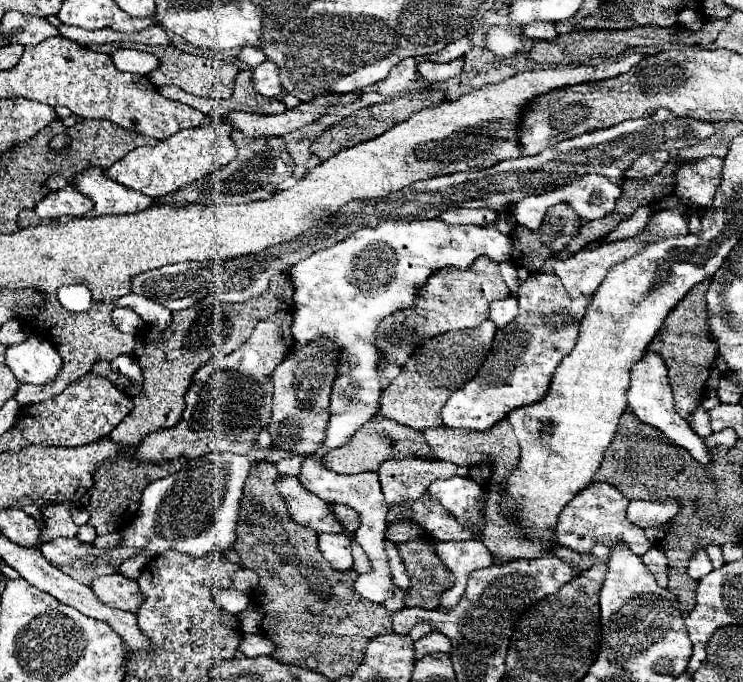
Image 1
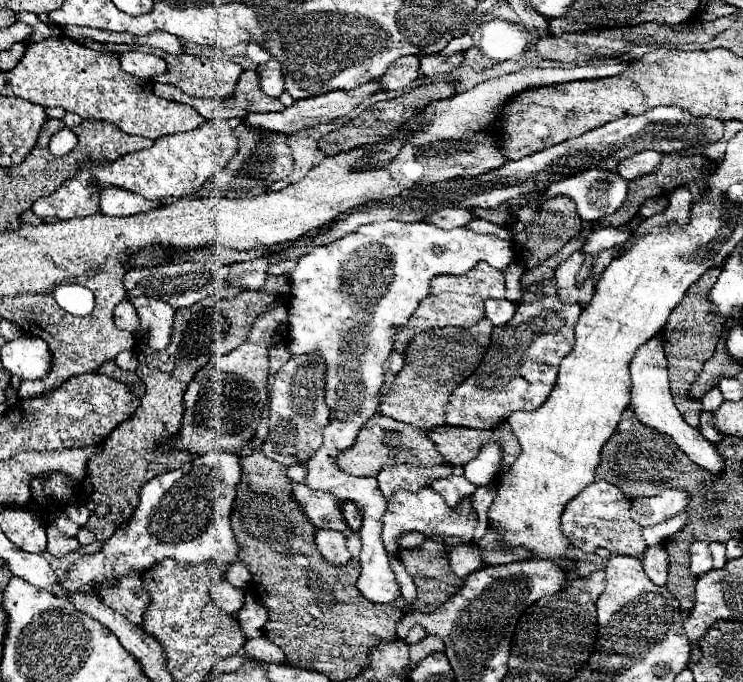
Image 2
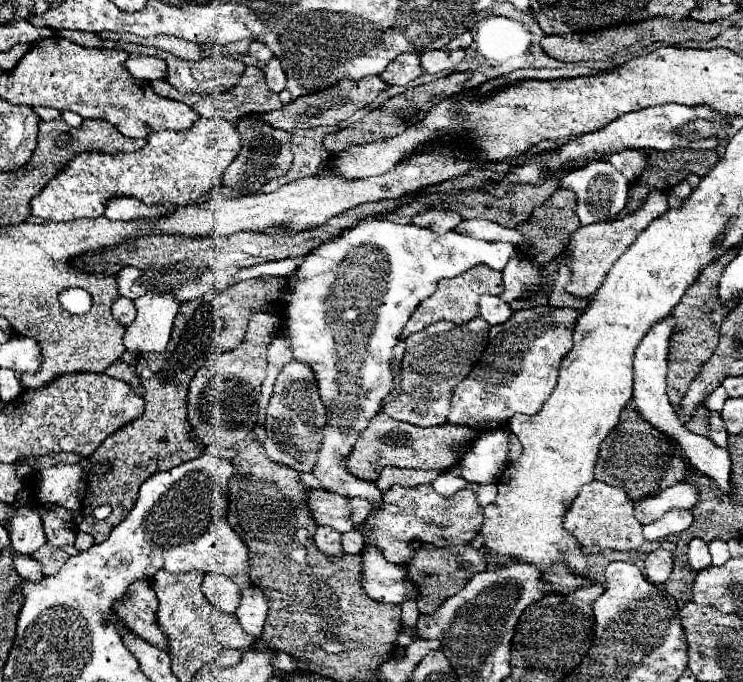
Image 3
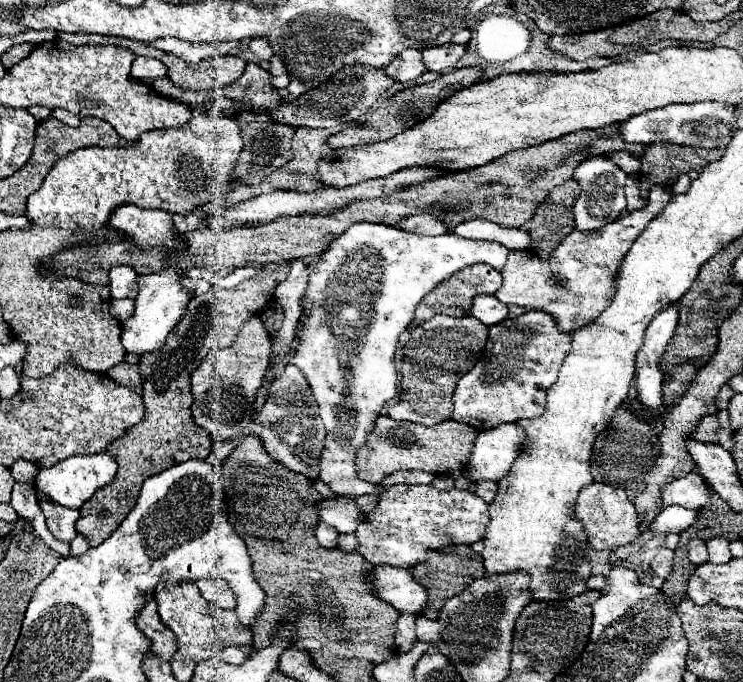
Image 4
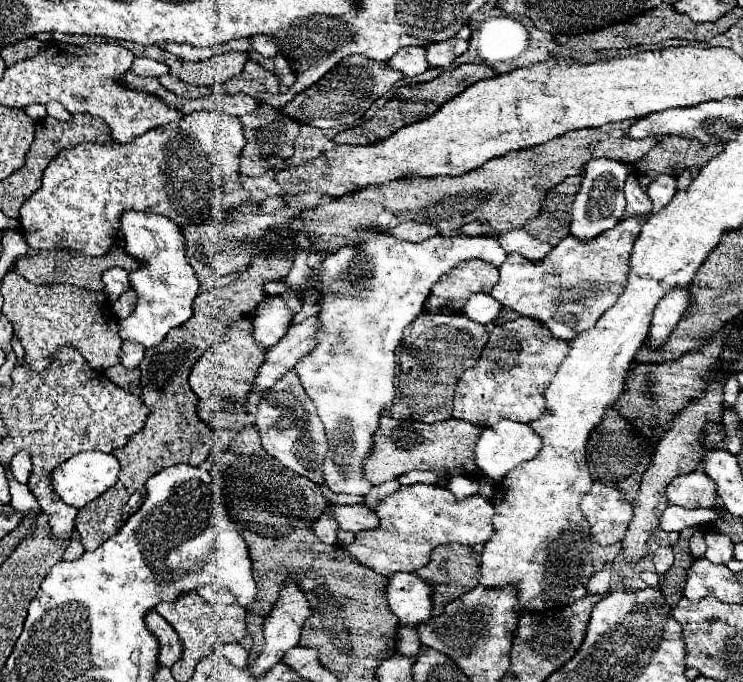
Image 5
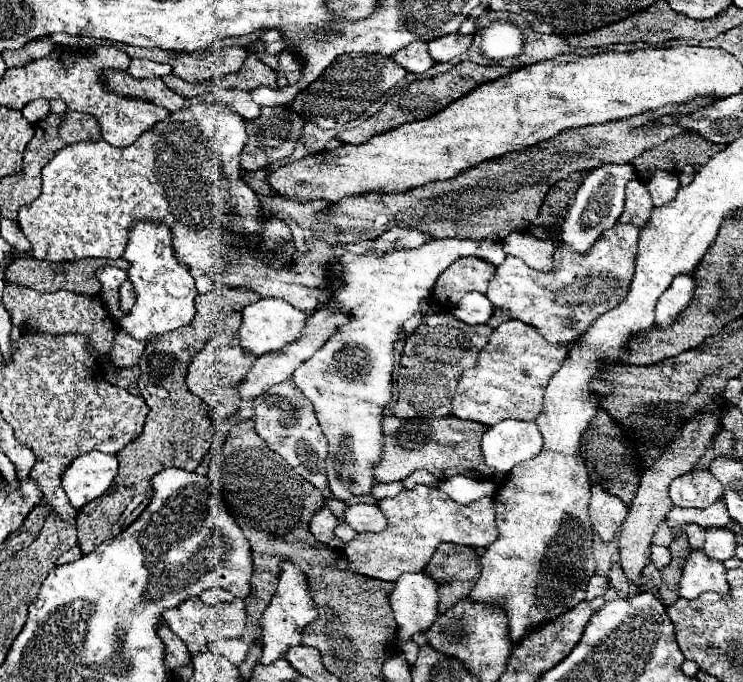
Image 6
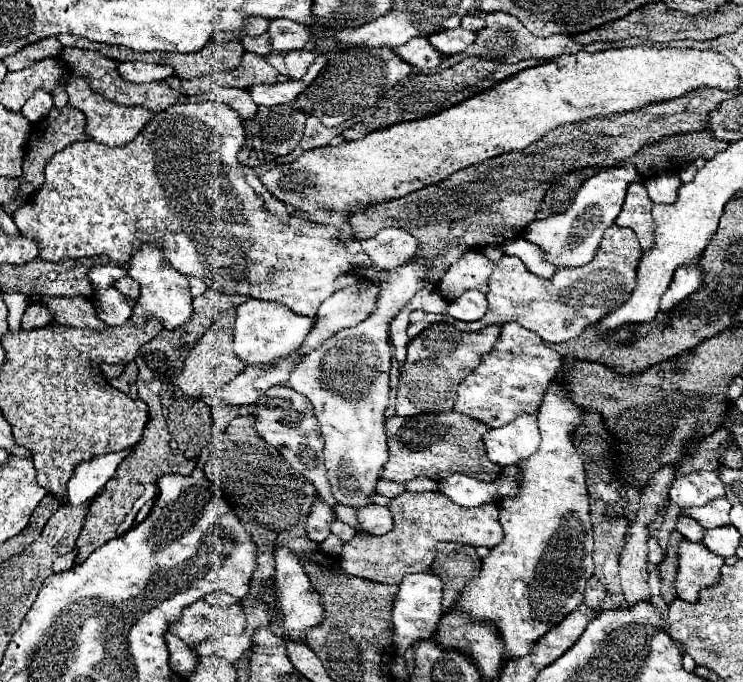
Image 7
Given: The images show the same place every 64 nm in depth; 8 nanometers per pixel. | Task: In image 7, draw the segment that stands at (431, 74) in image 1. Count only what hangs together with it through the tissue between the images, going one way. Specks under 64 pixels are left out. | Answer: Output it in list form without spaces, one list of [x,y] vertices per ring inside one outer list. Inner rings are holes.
[[[456,28],[456,30],[442,30],[440,34],[432,34],[432,38],[428,40],[440,52],[440,56],[448,58],[462,54],[476,40],[476,34],[464,28]]]

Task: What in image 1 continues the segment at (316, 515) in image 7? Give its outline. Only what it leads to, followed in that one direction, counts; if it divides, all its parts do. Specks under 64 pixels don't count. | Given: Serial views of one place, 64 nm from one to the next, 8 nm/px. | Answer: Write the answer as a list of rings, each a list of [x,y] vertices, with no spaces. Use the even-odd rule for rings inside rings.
[[[320,534],[318,536],[322,556],[332,564],[338,572],[352,570],[352,554],[350,554],[350,538],[346,534]]]

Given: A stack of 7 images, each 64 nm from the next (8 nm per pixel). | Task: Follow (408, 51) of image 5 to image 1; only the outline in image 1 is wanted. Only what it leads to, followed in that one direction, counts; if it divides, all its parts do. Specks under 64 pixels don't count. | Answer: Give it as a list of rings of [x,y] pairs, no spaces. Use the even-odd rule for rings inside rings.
[[[408,58],[404,62],[400,62],[398,66],[394,66],[390,70],[390,76],[376,82],[372,86],[374,92],[382,94],[382,96],[398,96],[410,90],[410,86],[416,82],[418,78],[418,70],[416,70],[416,60]]]

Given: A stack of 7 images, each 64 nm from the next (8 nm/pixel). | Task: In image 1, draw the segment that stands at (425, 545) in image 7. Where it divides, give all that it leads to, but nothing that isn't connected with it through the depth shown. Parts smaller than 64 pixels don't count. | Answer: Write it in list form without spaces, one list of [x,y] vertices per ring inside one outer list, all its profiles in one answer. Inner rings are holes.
[[[425,493],[416,502],[390,507],[386,516],[387,525],[400,518],[408,518],[408,520],[420,524],[436,540],[448,542],[448,540],[472,538],[472,532],[464,530],[464,526],[460,526],[456,522],[456,518],[448,516],[448,512],[444,508],[440,508],[440,504],[428,496],[428,493]]]

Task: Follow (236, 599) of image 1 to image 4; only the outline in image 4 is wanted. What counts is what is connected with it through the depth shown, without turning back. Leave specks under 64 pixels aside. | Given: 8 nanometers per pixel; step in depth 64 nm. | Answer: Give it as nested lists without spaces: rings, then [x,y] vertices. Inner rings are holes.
[[[198,580],[198,588],[202,596],[216,606],[222,606],[226,610],[236,608],[236,596],[234,590],[224,580]]]

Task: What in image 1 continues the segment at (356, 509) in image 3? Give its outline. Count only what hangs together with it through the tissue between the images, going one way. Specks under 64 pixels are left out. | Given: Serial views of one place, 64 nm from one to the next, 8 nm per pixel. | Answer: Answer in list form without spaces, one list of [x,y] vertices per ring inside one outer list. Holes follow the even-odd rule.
[[[334,504],[332,506],[332,514],[338,518],[338,522],[344,526],[344,532],[346,534],[354,534],[356,530],[358,530],[358,526],[360,526],[360,516],[358,516],[358,512],[354,512],[352,508],[348,508],[348,506],[342,506],[342,504]]]

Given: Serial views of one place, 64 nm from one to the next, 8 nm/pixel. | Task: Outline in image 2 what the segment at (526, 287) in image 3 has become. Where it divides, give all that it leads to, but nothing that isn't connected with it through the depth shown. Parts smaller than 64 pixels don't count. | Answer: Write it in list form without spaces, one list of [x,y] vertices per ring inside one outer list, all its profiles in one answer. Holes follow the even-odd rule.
[[[512,262],[508,266],[508,274],[506,274],[506,298],[508,300],[516,300],[516,288],[520,286],[520,276],[524,274],[524,268],[516,262]]]

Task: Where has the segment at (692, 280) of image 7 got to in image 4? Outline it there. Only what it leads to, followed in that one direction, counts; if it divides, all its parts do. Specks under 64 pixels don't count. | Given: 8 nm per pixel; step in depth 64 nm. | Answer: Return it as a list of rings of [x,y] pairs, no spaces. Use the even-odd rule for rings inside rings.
[[[678,302],[668,306],[668,310],[656,314],[650,322],[644,344],[636,356],[636,400],[650,410],[664,408],[664,372],[662,372],[662,356],[670,338],[674,336],[678,322]]]

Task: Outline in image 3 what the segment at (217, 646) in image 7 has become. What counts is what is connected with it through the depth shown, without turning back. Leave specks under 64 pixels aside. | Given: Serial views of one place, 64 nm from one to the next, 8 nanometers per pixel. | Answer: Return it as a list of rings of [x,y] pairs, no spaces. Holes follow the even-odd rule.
[[[226,650],[218,658],[220,666],[236,666],[238,662],[240,662],[240,652],[238,650]]]

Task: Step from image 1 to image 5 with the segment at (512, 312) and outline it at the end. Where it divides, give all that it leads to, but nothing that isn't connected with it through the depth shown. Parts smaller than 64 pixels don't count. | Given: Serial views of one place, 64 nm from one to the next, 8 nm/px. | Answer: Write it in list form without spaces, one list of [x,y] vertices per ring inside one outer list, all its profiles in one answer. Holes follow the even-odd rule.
[[[472,294],[472,298],[464,306],[464,314],[480,324],[490,324],[498,320],[502,310],[504,306],[500,306],[500,302],[496,302],[490,294]]]

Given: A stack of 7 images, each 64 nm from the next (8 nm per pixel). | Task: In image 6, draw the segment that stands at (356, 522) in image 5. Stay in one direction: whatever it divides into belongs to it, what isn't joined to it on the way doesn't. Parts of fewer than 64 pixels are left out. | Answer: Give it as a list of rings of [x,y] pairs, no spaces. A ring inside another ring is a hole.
[[[354,504],[346,508],[344,524],[356,532],[380,532],[386,526],[386,518],[376,504]]]

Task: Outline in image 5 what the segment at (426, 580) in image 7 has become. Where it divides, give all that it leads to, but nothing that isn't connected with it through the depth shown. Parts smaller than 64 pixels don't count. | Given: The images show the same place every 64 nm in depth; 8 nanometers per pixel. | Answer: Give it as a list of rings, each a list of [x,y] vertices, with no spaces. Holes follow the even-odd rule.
[[[394,572],[388,578],[386,600],[402,624],[420,624],[430,620],[432,600],[430,588],[416,572]]]

